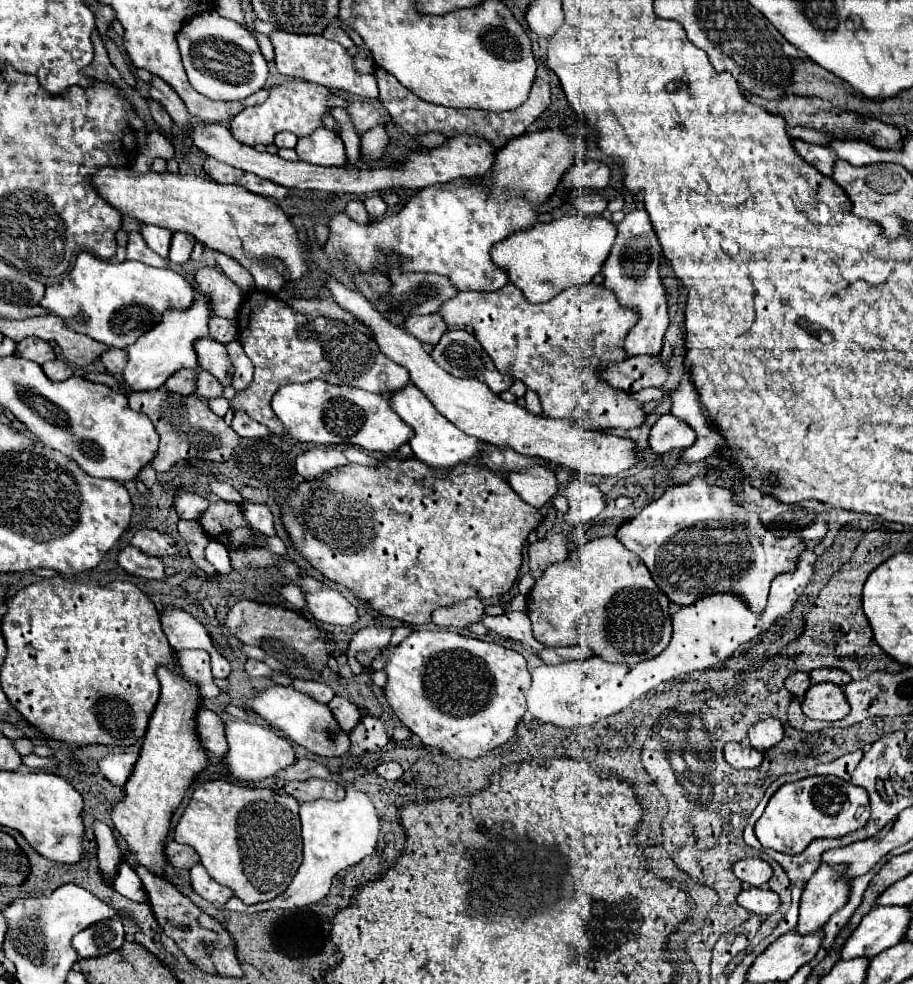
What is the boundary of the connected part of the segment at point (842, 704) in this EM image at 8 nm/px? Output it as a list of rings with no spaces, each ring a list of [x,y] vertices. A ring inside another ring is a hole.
[[[812,684],[802,700],[802,712],[812,720],[832,722],[848,716],[850,704],[836,684]]]

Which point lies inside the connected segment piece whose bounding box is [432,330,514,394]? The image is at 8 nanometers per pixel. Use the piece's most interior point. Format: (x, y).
(459, 353)

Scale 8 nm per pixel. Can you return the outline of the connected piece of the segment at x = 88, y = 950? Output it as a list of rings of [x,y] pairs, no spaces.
[[[120,918],[96,922],[72,938],[72,948],[78,958],[96,958],[114,952],[124,942],[124,930]]]

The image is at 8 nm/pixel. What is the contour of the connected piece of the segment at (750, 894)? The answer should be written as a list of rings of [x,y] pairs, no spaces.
[[[744,888],[738,894],[738,904],[752,914],[770,916],[778,910],[780,898],[768,888]]]

